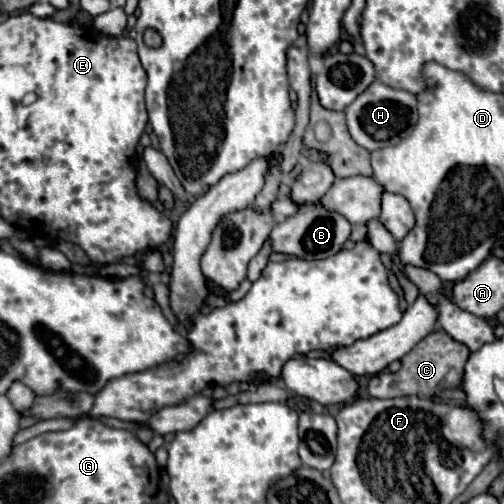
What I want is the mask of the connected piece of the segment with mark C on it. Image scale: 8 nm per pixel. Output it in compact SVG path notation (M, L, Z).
M437 330L427 334L409 354L401 358L399 372L379 372L371 376L367 386L369 396L373 398L397 398L397 396L421 396L421 398L435 398L439 392L449 388L459 388L463 382L463 368L469 358L469 348L455 342L447 332Z

